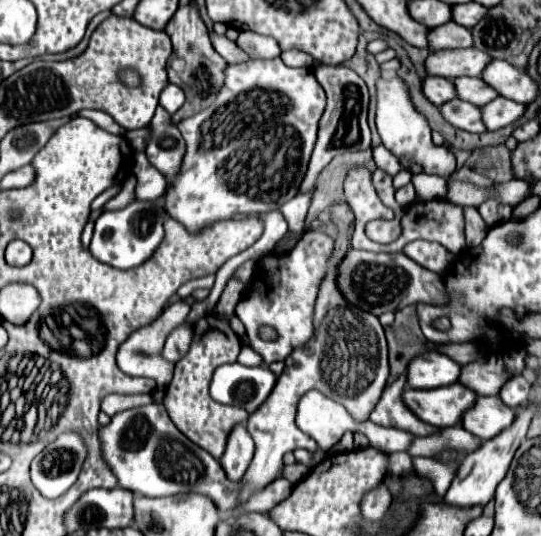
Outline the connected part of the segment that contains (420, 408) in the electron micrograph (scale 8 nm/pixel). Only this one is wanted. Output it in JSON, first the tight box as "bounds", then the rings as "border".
{"bounds":[403,383,477,427],"border":[[[453,383],[441,389],[405,389],[403,403],[423,421],[435,427],[453,427],[461,421],[465,409],[473,405],[477,395]]]}

